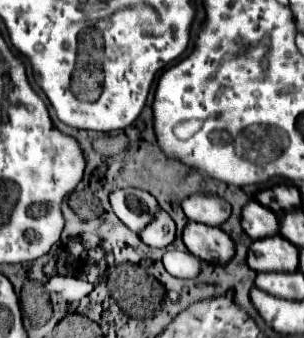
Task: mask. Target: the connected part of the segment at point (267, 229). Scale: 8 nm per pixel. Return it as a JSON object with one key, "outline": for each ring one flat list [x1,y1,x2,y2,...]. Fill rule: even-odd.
{"outline":[[251,201,243,207,241,223,251,239,265,239,277,235,277,219,279,217,273,211,267,211,261,203]]}

